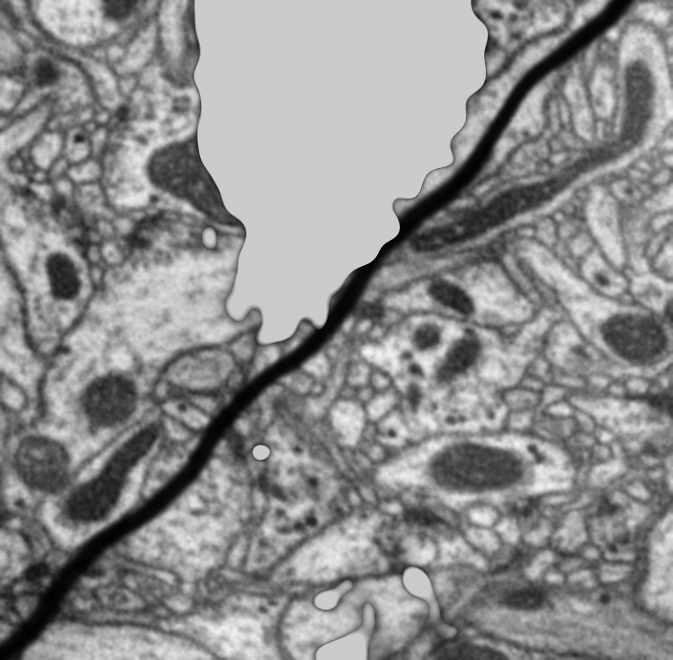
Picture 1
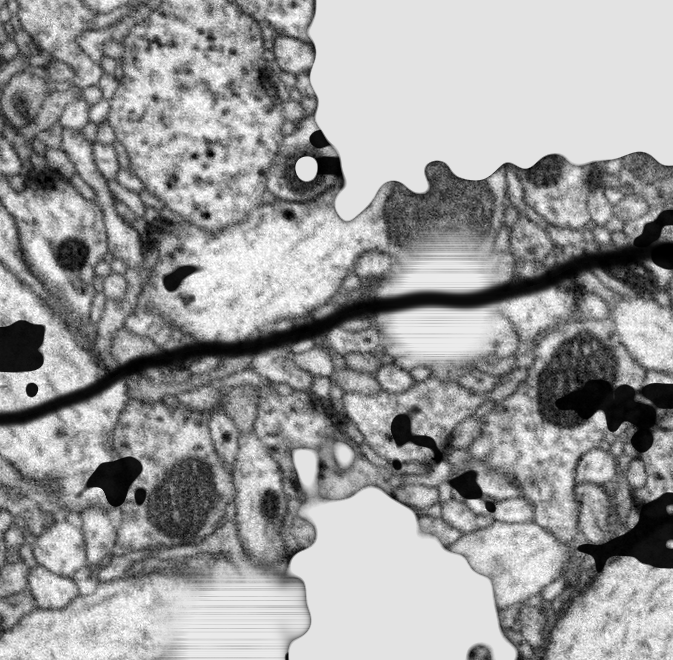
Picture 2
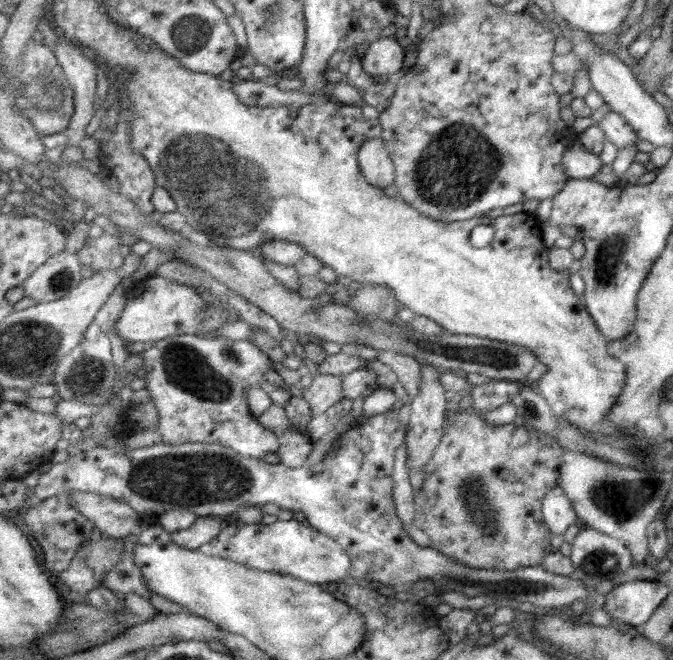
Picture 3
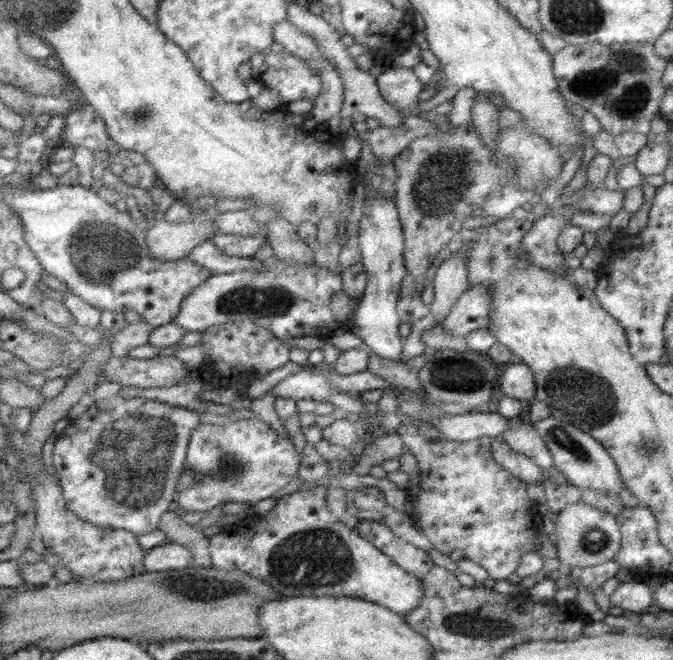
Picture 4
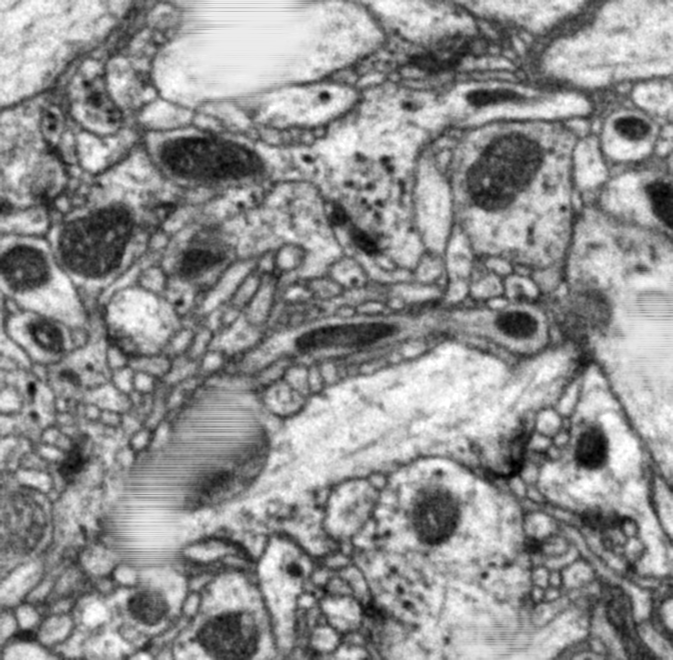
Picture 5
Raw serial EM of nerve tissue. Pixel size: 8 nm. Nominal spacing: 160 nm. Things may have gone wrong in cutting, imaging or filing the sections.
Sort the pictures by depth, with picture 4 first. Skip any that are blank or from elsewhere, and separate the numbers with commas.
4, 1, 3, 5, 2

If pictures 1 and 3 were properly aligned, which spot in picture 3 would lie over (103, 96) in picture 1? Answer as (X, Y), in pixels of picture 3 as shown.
(576, 89)

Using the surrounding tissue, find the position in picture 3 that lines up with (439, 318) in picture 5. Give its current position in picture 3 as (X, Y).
(437, 356)

